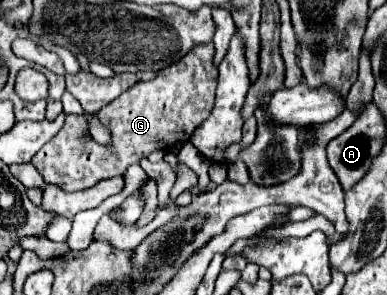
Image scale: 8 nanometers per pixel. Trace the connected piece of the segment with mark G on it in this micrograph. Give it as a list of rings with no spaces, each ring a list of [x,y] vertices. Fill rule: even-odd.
[[[212,42],[194,46],[182,60],[174,62],[174,66],[168,66],[168,68],[160,70],[154,80],[136,82],[132,88],[128,88],[116,100],[112,100],[110,104],[100,108],[96,112],[96,116],[110,130],[112,140],[110,140],[108,146],[102,146],[100,142],[96,142],[90,136],[86,114],[68,114],[66,124],[62,126],[62,130],[50,142],[46,142],[40,148],[40,152],[36,152],[32,156],[30,162],[42,174],[46,184],[54,184],[54,186],[58,186],[66,192],[76,192],[76,190],[92,188],[94,184],[98,184],[104,178],[122,176],[130,164],[138,164],[140,158],[148,158],[152,152],[158,152],[162,148],[170,150],[176,144],[188,142],[192,132],[208,118],[208,114],[214,106],[214,90],[216,90],[216,84],[218,84],[218,66],[214,64],[214,52],[216,50],[214,50]]]

